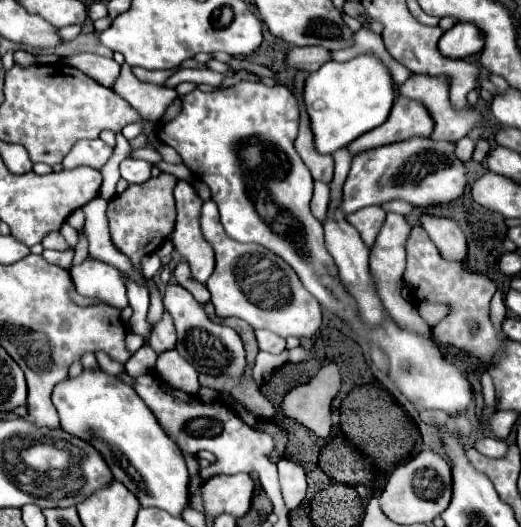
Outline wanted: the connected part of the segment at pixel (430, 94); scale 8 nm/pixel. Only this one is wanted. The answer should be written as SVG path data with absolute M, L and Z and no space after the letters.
M412 74L404 84L398 86L398 94L406 96L410 100L420 102L428 114L432 116L434 130L430 134L430 140L446 140L446 142L458 142L464 138L474 126L480 124L478 110L466 110L466 112L454 112L448 100L448 88L450 88L450 76L424 76L424 74Z

